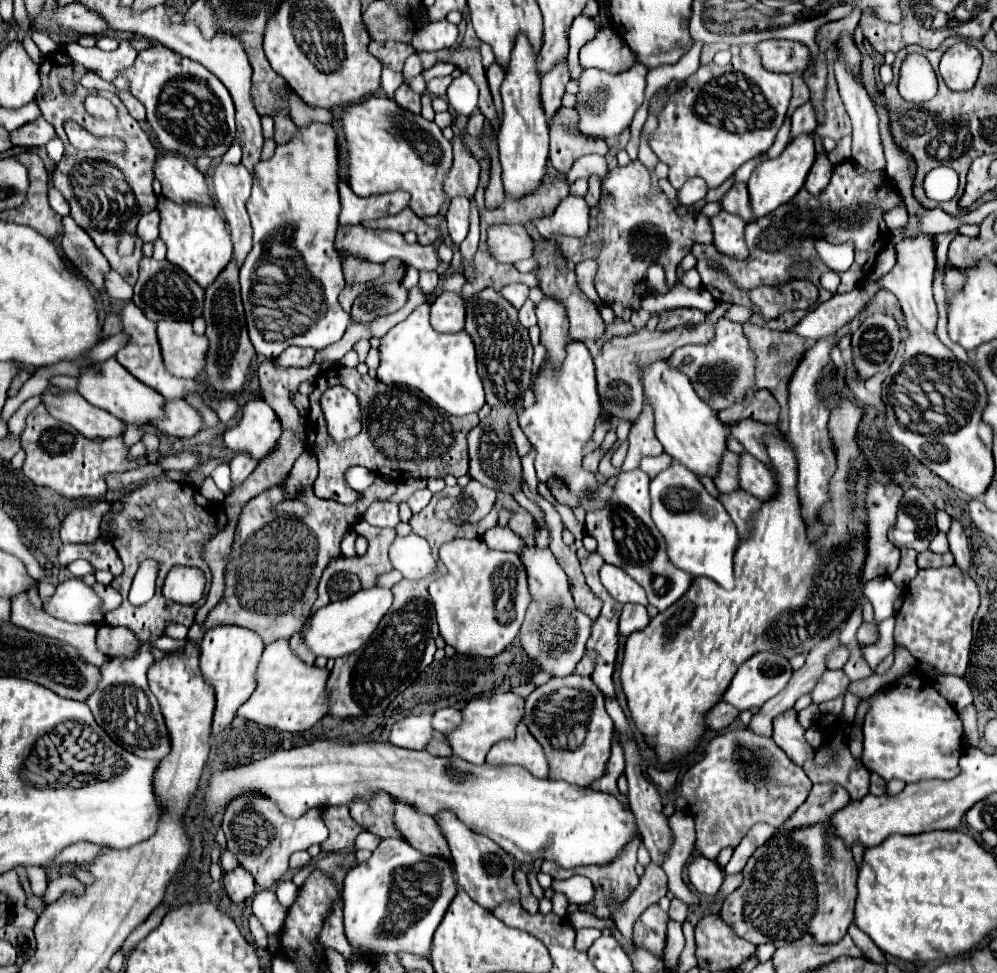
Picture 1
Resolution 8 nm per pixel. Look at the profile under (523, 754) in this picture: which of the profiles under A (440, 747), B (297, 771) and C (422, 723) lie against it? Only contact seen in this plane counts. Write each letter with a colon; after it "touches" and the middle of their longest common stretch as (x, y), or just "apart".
A: apart
B: touches (517, 765)
C: apart

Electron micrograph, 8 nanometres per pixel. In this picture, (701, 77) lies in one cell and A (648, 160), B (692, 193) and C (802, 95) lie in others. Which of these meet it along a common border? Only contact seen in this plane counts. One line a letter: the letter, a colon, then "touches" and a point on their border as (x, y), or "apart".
A: touches (652, 150)
B: touches (692, 178)
C: touches (791, 96)

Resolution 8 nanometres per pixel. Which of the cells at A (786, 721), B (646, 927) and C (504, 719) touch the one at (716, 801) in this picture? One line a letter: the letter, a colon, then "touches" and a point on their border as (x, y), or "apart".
A: touches (785, 754)
B: apart
C: apart

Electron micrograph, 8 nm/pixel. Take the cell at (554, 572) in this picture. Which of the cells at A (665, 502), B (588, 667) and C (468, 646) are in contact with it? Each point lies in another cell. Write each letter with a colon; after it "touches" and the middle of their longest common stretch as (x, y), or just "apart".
A: apart
B: touches (579, 661)
C: touches (528, 591)

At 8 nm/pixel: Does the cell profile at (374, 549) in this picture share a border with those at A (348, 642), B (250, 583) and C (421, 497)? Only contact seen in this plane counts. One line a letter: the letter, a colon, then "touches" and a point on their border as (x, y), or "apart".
A: touches (320, 607)
B: touches (319, 582)
C: apart

